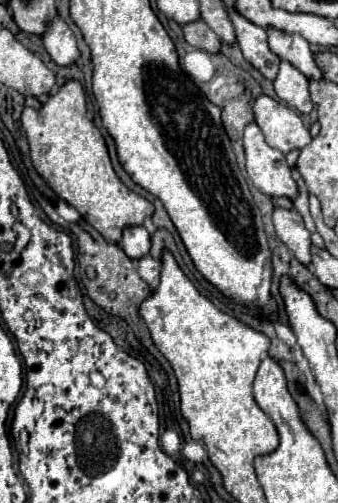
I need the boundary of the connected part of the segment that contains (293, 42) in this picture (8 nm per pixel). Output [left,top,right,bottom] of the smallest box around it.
[267,27,321,79]

